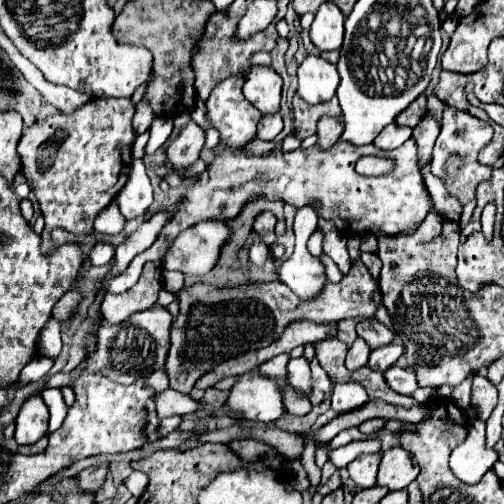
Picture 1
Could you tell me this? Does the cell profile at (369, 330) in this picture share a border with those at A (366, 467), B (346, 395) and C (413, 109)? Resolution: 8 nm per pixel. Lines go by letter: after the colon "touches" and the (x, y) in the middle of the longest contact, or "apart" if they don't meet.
A: apart
B: apart
C: apart

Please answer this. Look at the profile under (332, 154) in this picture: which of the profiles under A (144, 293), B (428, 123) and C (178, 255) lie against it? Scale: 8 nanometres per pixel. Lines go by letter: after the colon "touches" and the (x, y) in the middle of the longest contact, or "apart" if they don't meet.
A: touches (138, 278)
B: touches (416, 154)
C: touches (189, 227)

